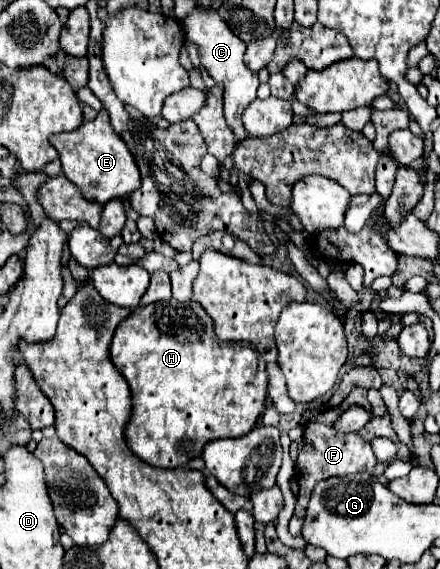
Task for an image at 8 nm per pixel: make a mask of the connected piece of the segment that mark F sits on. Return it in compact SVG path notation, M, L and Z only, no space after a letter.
M353 388L351 394L337 406L337 408L331 408L331 410L325 410L321 412L319 416L311 418L307 428L305 428L305 434L303 434L303 450L295 462L295 470L299 470L299 494L297 494L297 506L295 506L295 512L293 512L293 518L289 522L289 532L293 536L299 536L301 534L301 526L303 526L303 512L307 508L307 500L313 492L313 486L319 482L319 480L325 480L325 478L331 478L331 476L347 476L347 474L353 474L353 472L367 472L371 476L381 476L387 468L385 462L379 462L379 460L373 460L373 450L371 450L371 440L373 440L373 428L378 428L378 437L388 437L397 442L397 434L391 430L391 416L389 412L383 414L383 416L373 416L363 430L359 432L349 432L349 434L337 434L333 430L333 422L337 420L337 416L349 408L351 404L361 404L365 406L367 412L373 412L373 406L369 404L367 400L367 390L365 388Z

